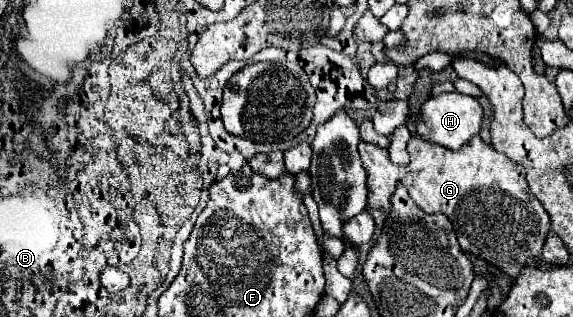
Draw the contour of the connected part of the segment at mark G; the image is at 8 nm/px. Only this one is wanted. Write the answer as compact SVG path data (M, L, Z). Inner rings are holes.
M478 135L472 137L462 149L452 151L446 147L440 147L436 143L428 143L420 137L412 137L408 143L410 163L406 166L392 164L386 149L379 148L372 143L360 143L360 157L368 171L368 203L366 211L380 211L382 215L388 215L391 211L391 196L397 183L408 187L410 197L414 197L414 203L428 215L442 213L450 219L454 225L454 233L458 237L458 243L464 253L472 253L476 257L482 257L490 265L504 271L510 279L516 279L520 271L526 267L526 261L538 259L542 253L542 247L552 233L552 221L540 201L532 197L526 181L526 171L522 165L508 159L504 153L492 149L488 143L484 143Z

